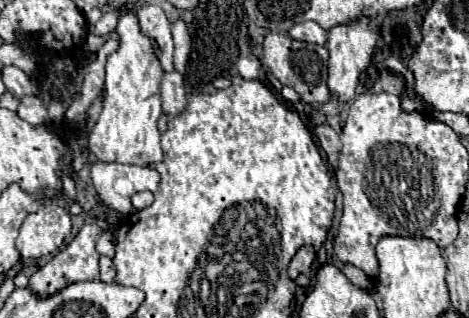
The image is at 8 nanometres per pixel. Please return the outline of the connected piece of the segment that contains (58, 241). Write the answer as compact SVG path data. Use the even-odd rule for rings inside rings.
M44 202L38 212L26 216L16 238L16 248L22 258L42 258L58 252L68 236L70 214L56 202Z

